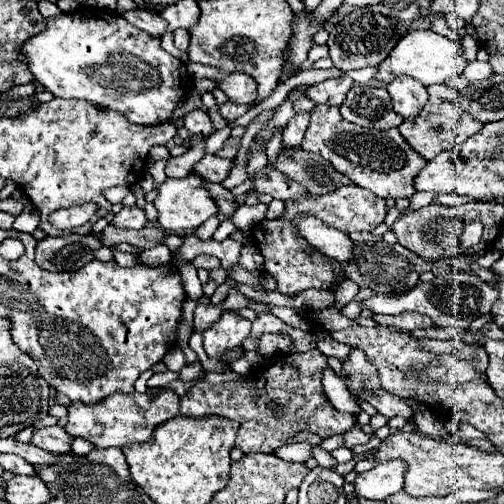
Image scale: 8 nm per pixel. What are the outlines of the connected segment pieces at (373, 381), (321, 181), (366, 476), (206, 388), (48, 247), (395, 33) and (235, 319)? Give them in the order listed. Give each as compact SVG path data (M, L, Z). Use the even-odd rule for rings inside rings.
M351 347L349 357L343 359L341 363L343 363L343 379L351 397L367 401L377 409L377 413L385 417L395 415L403 415L405 419L411 417L411 407L401 397L387 393L379 385L379 375L375 373L375 367L367 361L363 349Z
M295 149L287 157L285 153L279 153L275 169L301 183L313 195L333 193L339 185L351 185L351 179L335 171L323 157L303 149Z
M381 461L373 469L357 475L355 493L365 499L383 501L403 489L405 473L407 465L403 465L403 461Z
M317 349L305 353L277 355L263 371L251 375L249 383L225 383L211 385L205 381L195 383L185 397L181 397L181 413L191 417L219 415L241 423L241 441L235 445L243 453L273 453L273 449L285 445L299 431L311 431L327 439L337 433L345 433L355 425L355 415L333 409L323 397L321 369L327 367L327 357Z
M95 233L45 237L37 245L35 263L47 271L77 271L95 259L99 247L103 247L103 243Z
M381 3L379 5L369 5L369 7L361 7L361 9L351 11L329 33L327 45L329 45L329 57L333 59L333 65L337 69L341 69L341 71L361 69L361 67L369 67L369 65L379 65L389 55L389 51L397 45L397 41L407 33L411 21L417 15L419 15L417 3L411 3L403 11L387 9Z
M231 309L221 311L221 317L203 331L203 347L209 357L221 359L227 349L241 345L251 331L251 321Z

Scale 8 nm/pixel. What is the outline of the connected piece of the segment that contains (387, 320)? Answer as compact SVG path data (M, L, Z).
M401 313L401 315L373 315L373 319L381 325L393 325L393 327L401 327L405 331L413 331L413 329L427 329L433 325L433 321L427 315L419 315L419 313Z

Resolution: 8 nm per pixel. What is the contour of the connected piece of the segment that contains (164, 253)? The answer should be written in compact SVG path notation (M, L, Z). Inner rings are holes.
M157 245L155 249L147 249L147 251L143 251L139 259L141 259L143 265L159 267L159 265L169 263L169 259L171 259L171 251L169 251L165 245Z

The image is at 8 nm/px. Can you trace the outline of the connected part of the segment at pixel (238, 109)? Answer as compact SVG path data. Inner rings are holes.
M225 101L223 105L219 105L219 113L227 119L227 121L233 121L237 117L241 117L249 107L247 105L235 105L233 101Z

